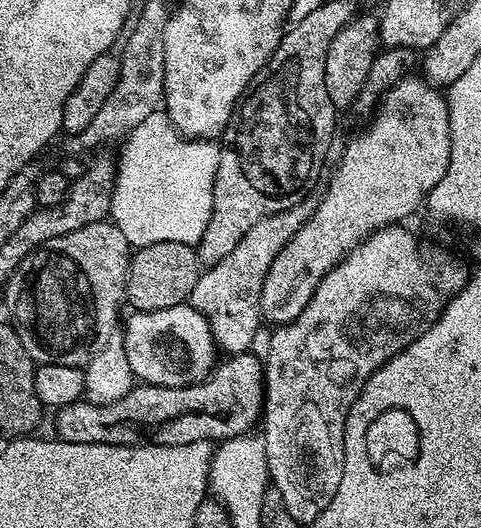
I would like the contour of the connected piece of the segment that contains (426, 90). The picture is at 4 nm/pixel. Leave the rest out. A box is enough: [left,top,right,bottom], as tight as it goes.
[260,75,450,326]

